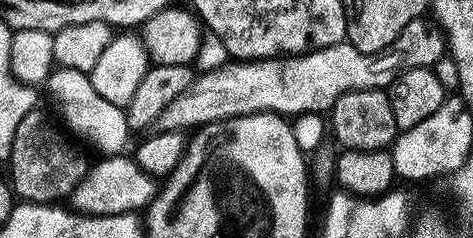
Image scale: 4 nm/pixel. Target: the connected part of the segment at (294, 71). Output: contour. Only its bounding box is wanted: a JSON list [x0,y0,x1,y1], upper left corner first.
[154,20,446,132]

